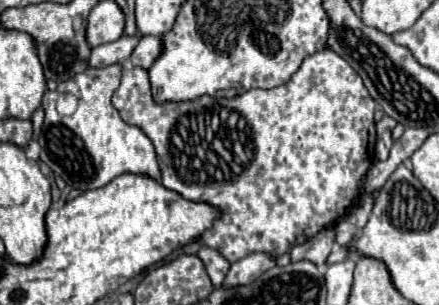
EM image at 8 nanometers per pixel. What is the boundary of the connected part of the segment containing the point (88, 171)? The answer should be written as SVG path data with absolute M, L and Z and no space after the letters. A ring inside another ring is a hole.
M113 64L109 68L83 70L75 74L71 80L65 80L53 92L45 92L43 108L45 108L45 124L39 134L41 146L41 162L51 168L55 176L61 176L67 186L77 188L81 192L95 190L109 184L123 172L147 174L151 178L159 178L159 164L153 150L151 140L137 126L131 126L121 120L117 108L111 104L113 92L119 88L123 64ZM61 92L71 92L77 96L79 106L71 116L57 116L55 100ZM73 132L73 134L59 134Z

